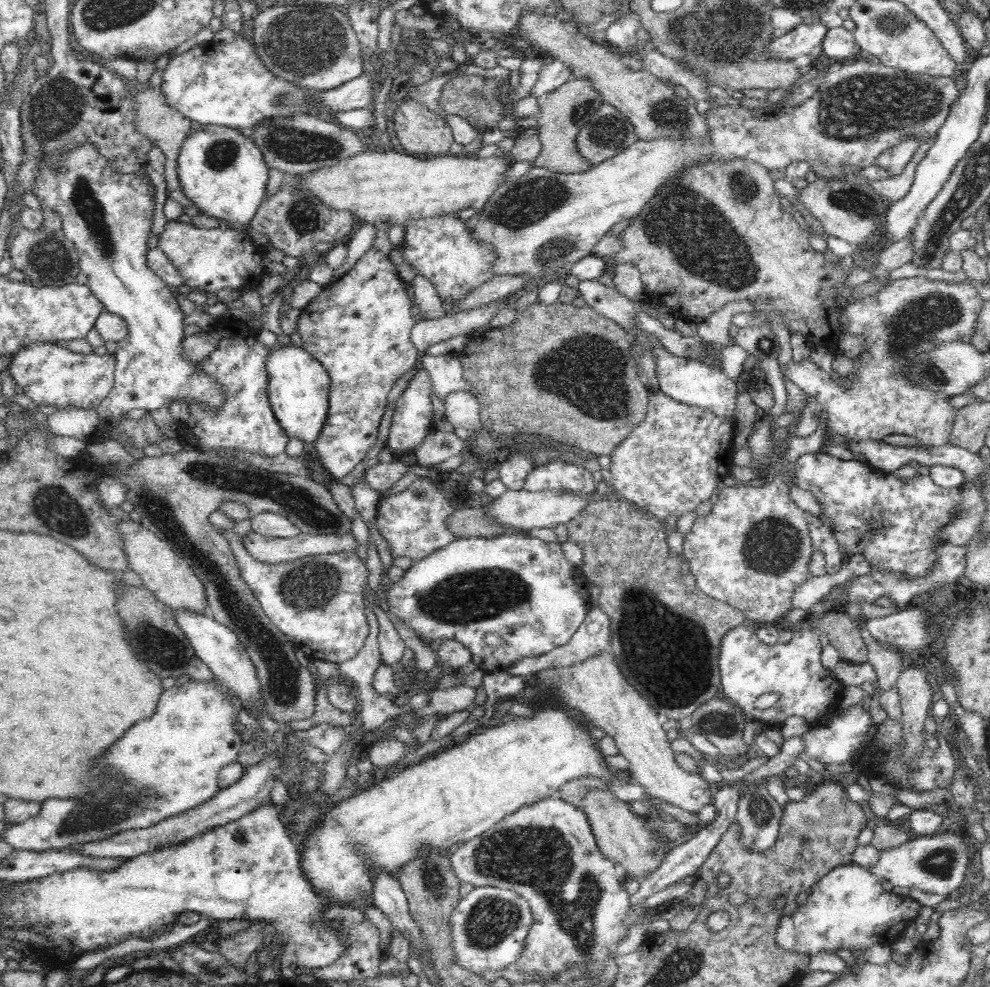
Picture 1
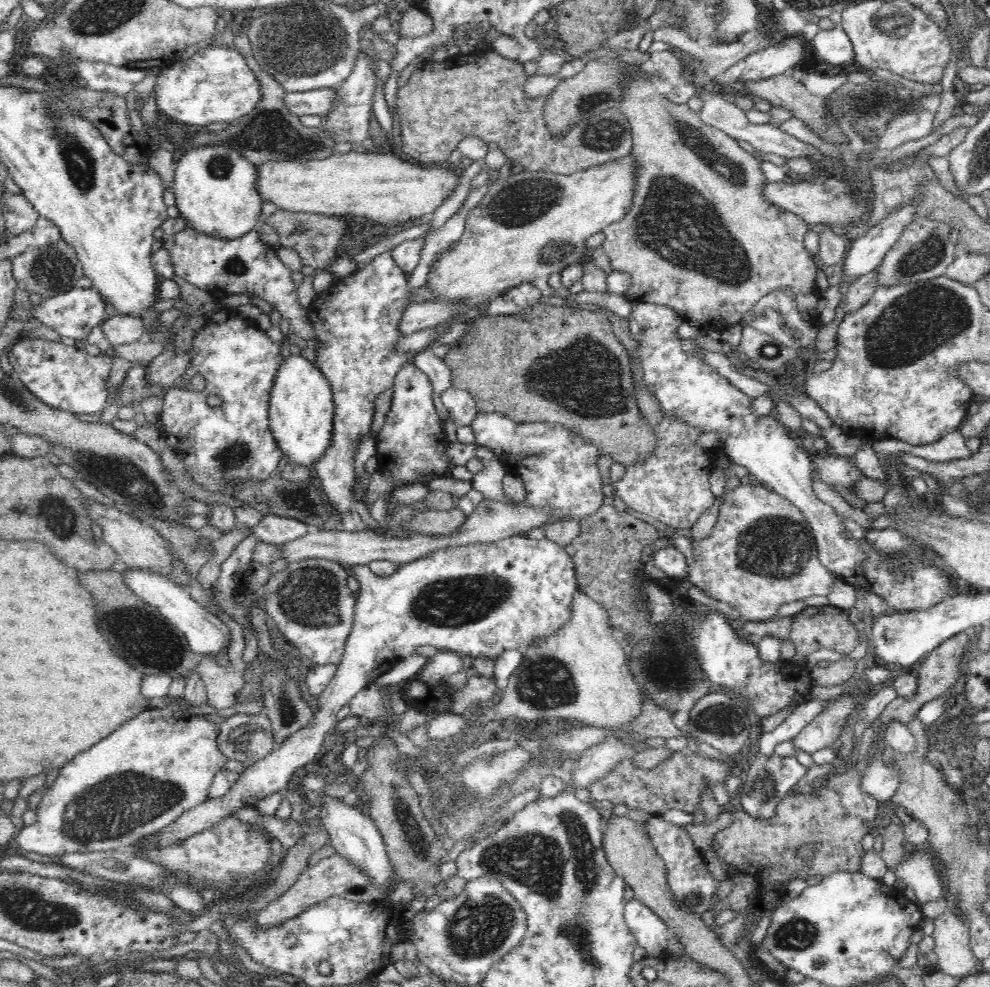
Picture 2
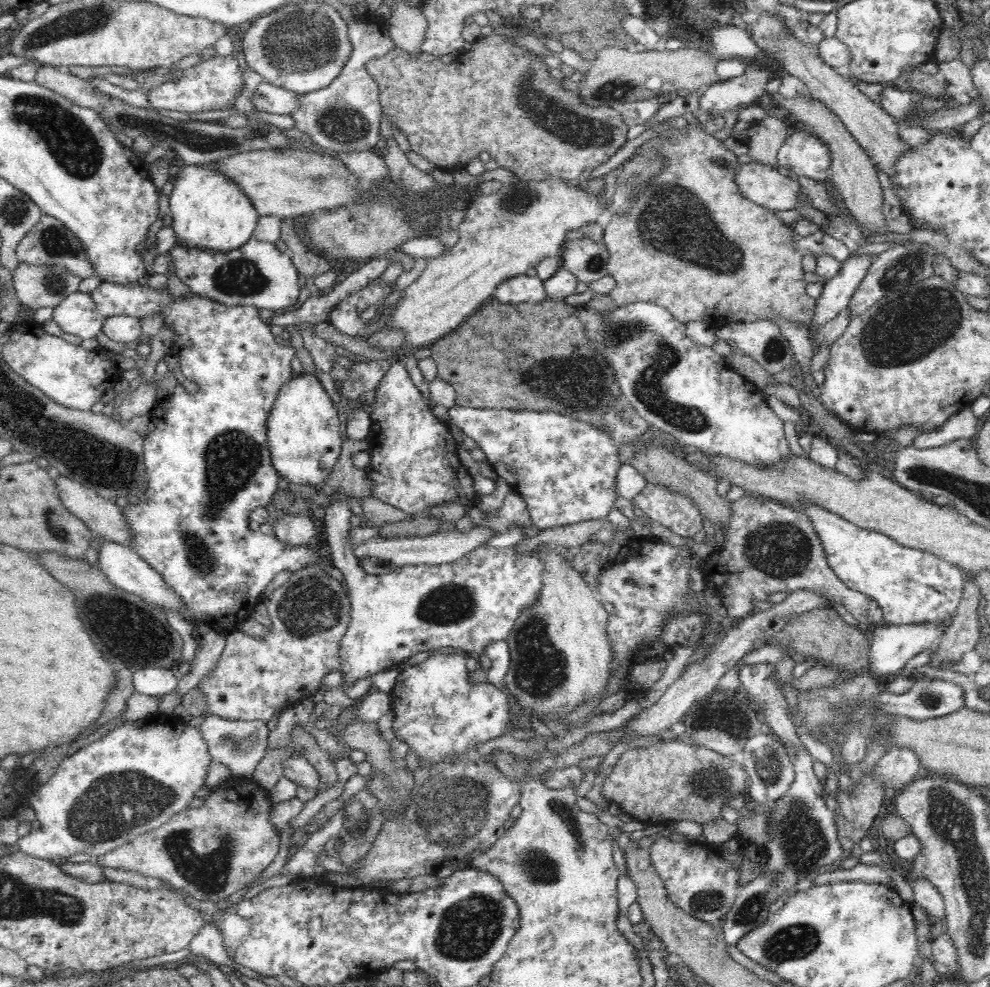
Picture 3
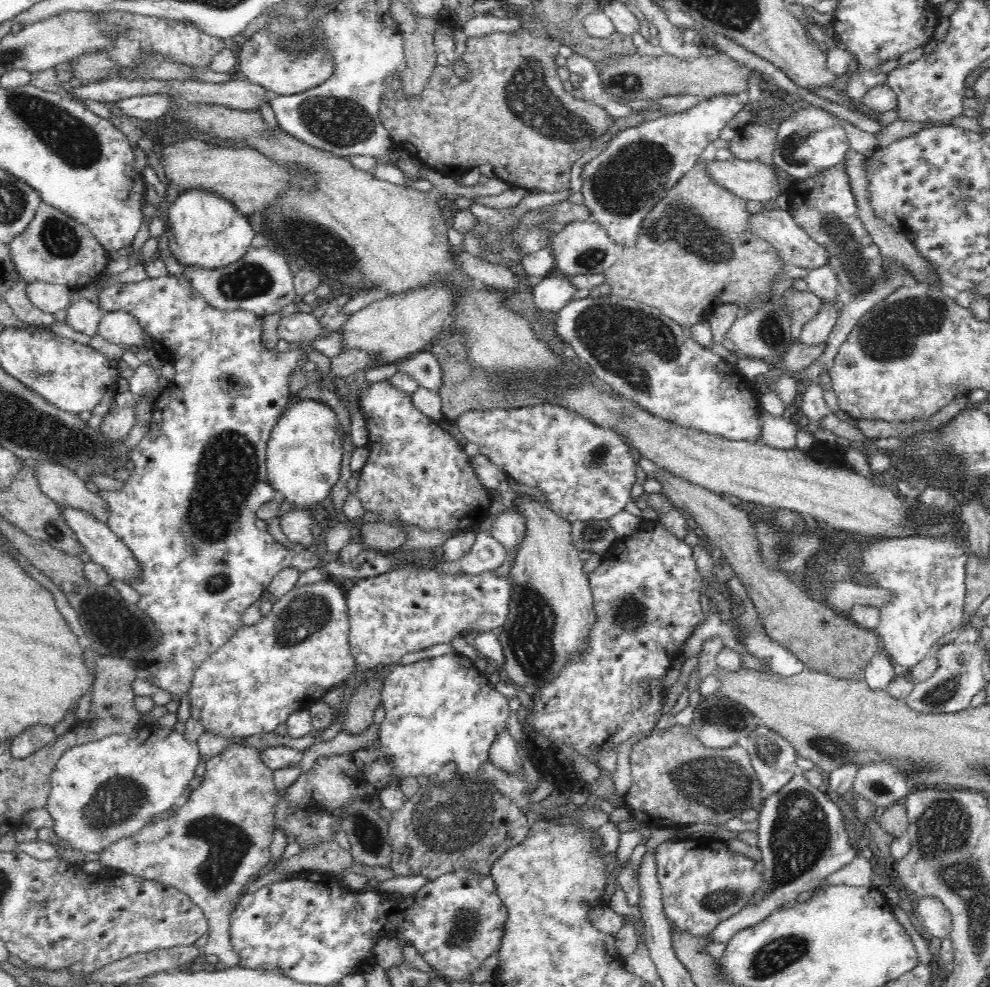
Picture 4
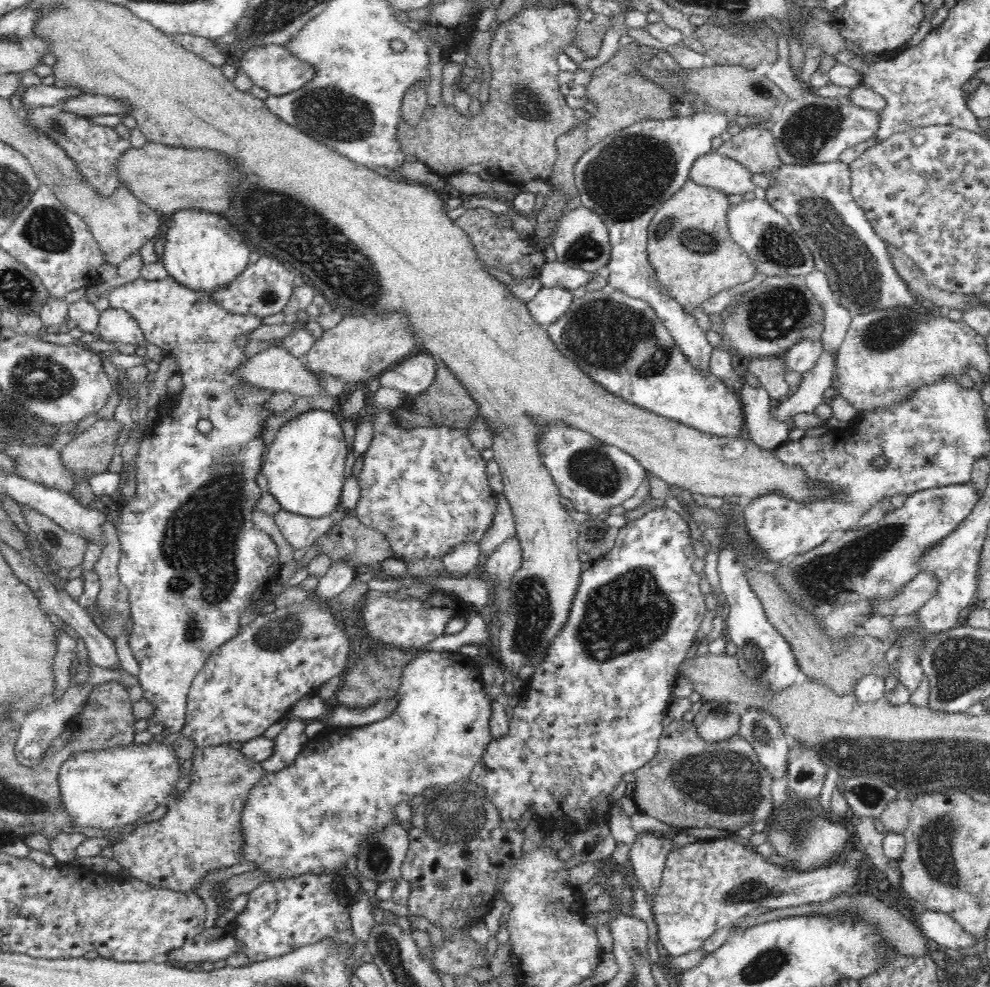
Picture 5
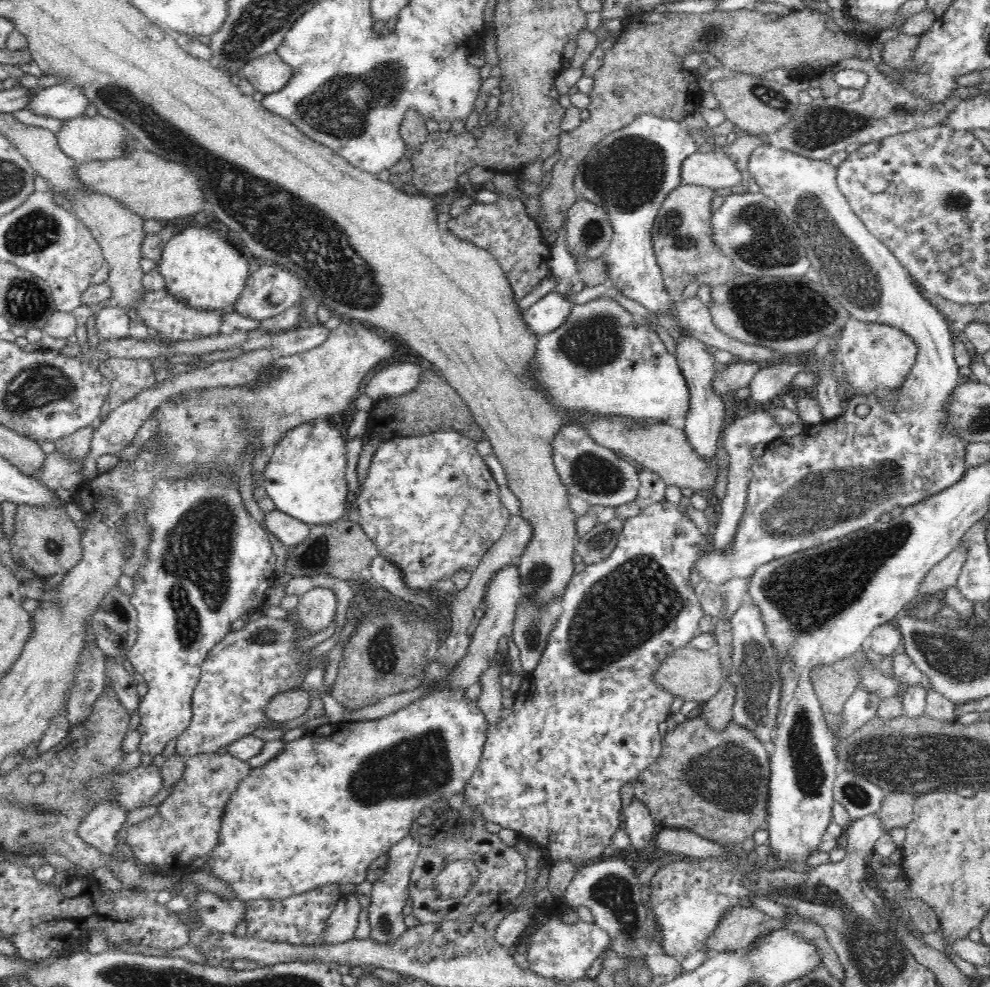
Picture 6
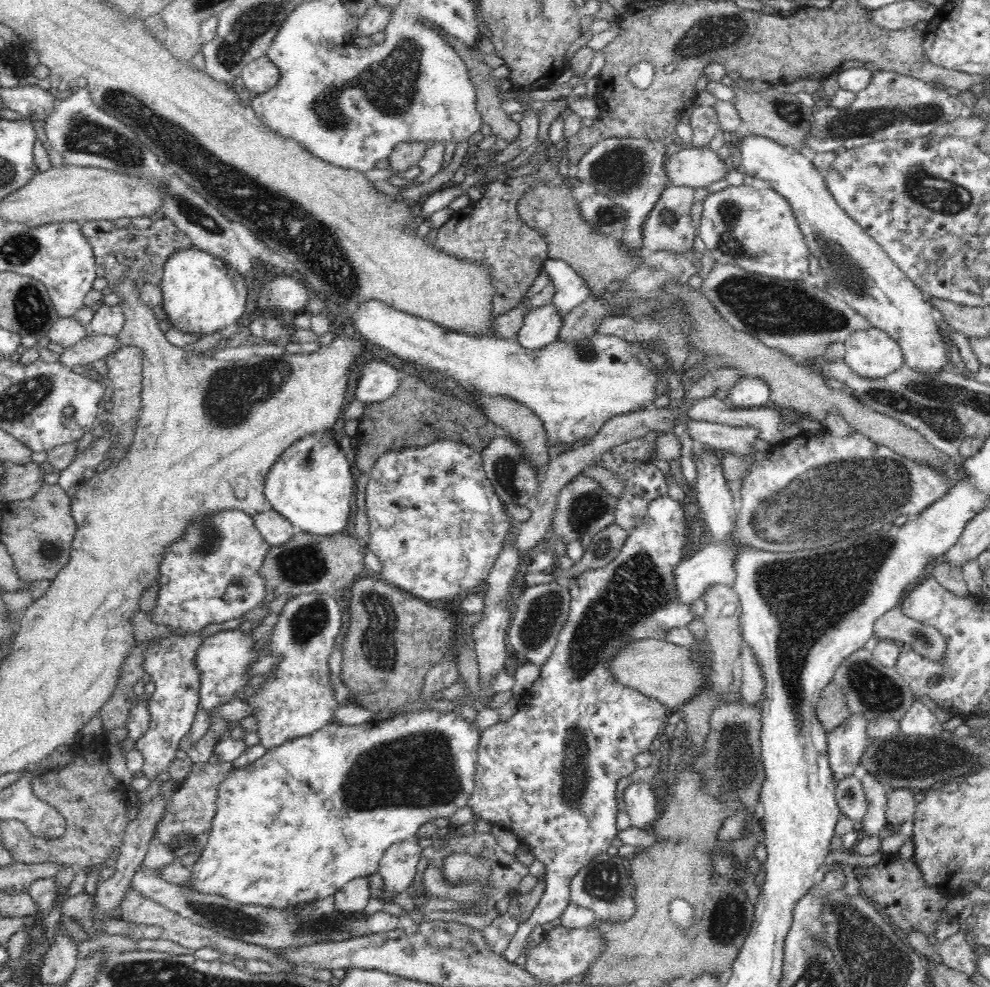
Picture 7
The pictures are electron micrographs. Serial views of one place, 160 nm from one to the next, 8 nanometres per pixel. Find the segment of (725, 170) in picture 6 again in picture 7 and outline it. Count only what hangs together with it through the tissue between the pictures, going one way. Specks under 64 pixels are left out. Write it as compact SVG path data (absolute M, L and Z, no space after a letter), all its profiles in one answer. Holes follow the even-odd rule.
M684 146L664 158L669 184L676 186L706 186L724 176L725 165L708 146Z

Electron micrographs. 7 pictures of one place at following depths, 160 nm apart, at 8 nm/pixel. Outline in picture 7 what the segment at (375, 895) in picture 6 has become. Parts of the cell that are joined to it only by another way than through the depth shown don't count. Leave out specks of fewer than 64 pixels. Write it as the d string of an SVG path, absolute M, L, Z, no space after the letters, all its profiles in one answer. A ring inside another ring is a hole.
M416 838L391 844L379 863L385 894L392 896L406 890L415 880L416 866L422 859L423 849Z

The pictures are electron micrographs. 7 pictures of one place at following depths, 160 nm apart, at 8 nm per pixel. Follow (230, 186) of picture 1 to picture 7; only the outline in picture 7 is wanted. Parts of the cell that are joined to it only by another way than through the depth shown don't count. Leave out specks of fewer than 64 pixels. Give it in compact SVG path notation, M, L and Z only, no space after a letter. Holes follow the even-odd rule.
M196 248L182 249L166 261L164 270L160 284L161 304L172 327L180 333L190 333L190 335L196 335L196 337L200 335L200 338L213 336L219 330L224 336L238 327L238 322L246 310L248 289L244 285L242 275L228 267L222 259L213 257L210 253L199 251Z

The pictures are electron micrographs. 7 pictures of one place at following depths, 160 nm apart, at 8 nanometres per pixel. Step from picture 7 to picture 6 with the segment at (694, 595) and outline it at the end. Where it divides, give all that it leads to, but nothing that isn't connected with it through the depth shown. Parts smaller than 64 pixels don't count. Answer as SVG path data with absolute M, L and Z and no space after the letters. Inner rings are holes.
M758 144L758 148L754 148L750 152L750 158L748 158L747 170L749 171L750 178L760 186L761 193L765 194L768 198L776 201L778 206L784 211L784 214L788 217L789 224L793 226L794 234L797 235L798 240L802 242L806 249L807 257L811 260L811 266L814 267L820 275L821 286L828 294L831 294L834 298L837 298L844 308L850 312L853 319L860 322L868 322L874 324L886 324L893 328L902 330L903 334L906 334L918 348L916 363L912 364L912 369L907 375L906 381L903 383L904 388L900 392L899 401L899 413L892 413L888 411L886 407L882 407L878 401L870 397L864 398L862 395L851 393L845 400L846 410L842 416L835 419L823 420L815 425L805 425L803 431L796 436L792 437L778 437L771 443L767 444L766 450L763 456L752 460L751 466L751 479L747 490L747 500L738 524L736 528L736 534L734 534L734 542L730 542L730 548L726 550L717 550L715 547L710 547L707 551L702 553L692 562L690 566L690 572L693 576L693 581L710 581L715 585L723 587L728 580L733 578L749 578L754 574L754 570L766 562L770 562L776 558L782 558L790 556L800 552L801 550L808 550L808 548L814 548L820 546L820 544L826 544L830 540L836 540L836 538L842 538L842 536L848 536L852 532L858 532L862 529L867 529L870 525L877 523L880 520L882 514L890 513L896 506L902 506L906 508L932 496L938 494L942 490L950 488L955 482L958 482L959 478L962 478L962 474L966 472L965 464L965 447L967 446L958 434L954 433L954 429L950 426L944 425L946 422L946 404L948 404L948 398L951 397L955 387L958 387L958 375L959 366L954 360L954 340L951 325L942 316L931 303L928 303L924 296L918 291L918 287L915 285L915 280L910 276L907 268L902 266L902 263L894 256L894 253L883 243L880 242L870 231L866 228L866 225L854 214L852 207L848 204L846 197L842 195L836 182L836 167L826 159L814 160L812 158L806 158L801 154L794 154L785 148L780 146L775 147L770 144ZM865 403L869 406L870 410L865 416L859 416L856 414L856 408L860 404Z

